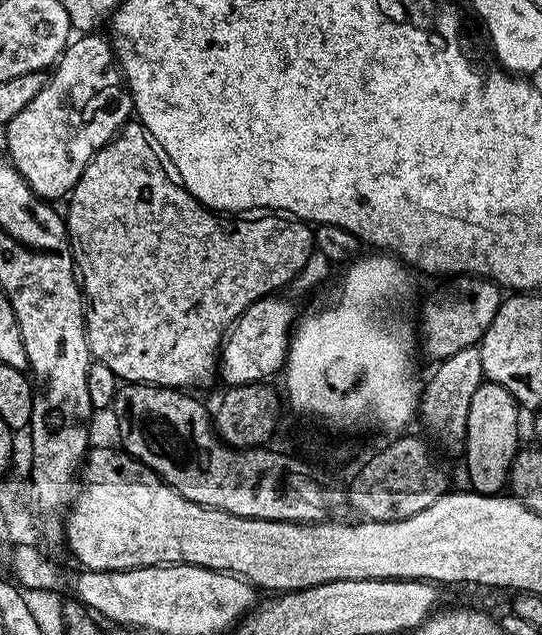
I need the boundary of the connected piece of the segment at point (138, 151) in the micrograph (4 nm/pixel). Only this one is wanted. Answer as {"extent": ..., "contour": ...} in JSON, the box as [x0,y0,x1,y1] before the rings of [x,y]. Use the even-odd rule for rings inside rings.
{"extent":[66,122,314,390],"contour":[[[129,122],[112,137],[106,146],[94,154],[86,166],[82,178],[67,197],[66,231],[72,246],[74,263],[82,277],[82,291],[86,297],[86,327],[88,330],[88,350],[91,359],[102,366],[110,366],[117,381],[128,384],[154,384],[162,388],[177,390],[191,389],[191,384],[204,384],[218,372],[218,353],[223,345],[229,328],[236,319],[256,300],[263,300],[277,290],[283,289],[306,266],[308,255],[314,249],[314,232],[305,221],[294,216],[265,211],[263,214],[221,214],[211,208],[205,208],[200,201],[184,189],[175,168],[166,162],[160,147],[152,141],[152,136],[139,122]]]}

